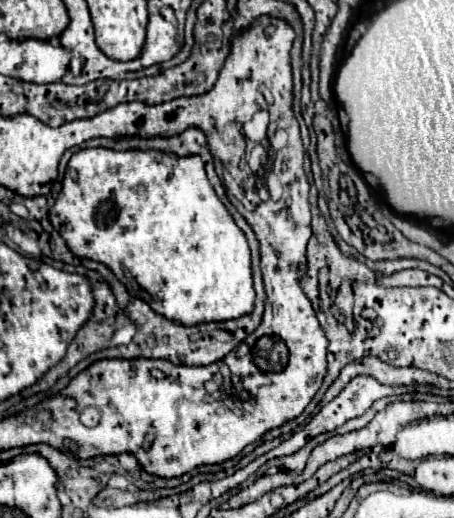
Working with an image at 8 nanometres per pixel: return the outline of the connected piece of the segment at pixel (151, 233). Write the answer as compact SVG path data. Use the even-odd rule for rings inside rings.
M108 148L80 150L68 162L66 176L62 182L62 192L50 210L50 222L60 232L60 236L66 240L72 254L106 264L116 274L116 278L128 288L128 292L132 296L142 298L144 302L150 304L150 308L154 312L166 316L168 320L174 320L184 326L194 326L200 322L224 322L224 320L232 320L232 318L240 318L244 314L250 314L254 308L256 292L252 286L252 260L250 260L248 240L246 240L244 232L236 226L228 208L216 196L212 184L206 178L204 162L198 154L178 156L178 154L162 152L162 150L124 150L124 152L118 152L118 150L108 150Z

